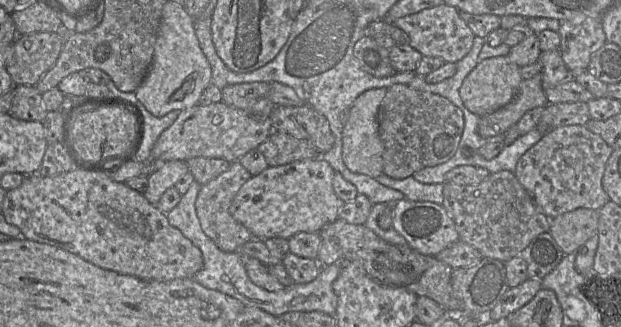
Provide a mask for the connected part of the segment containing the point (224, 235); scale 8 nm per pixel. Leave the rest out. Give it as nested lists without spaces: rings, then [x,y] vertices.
[[[235,161],[231,167],[216,178],[203,184],[196,199],[196,211],[201,228],[205,234],[223,251],[233,252],[240,250],[246,242],[254,239],[253,234],[230,213],[231,204],[251,173],[239,162]]]

